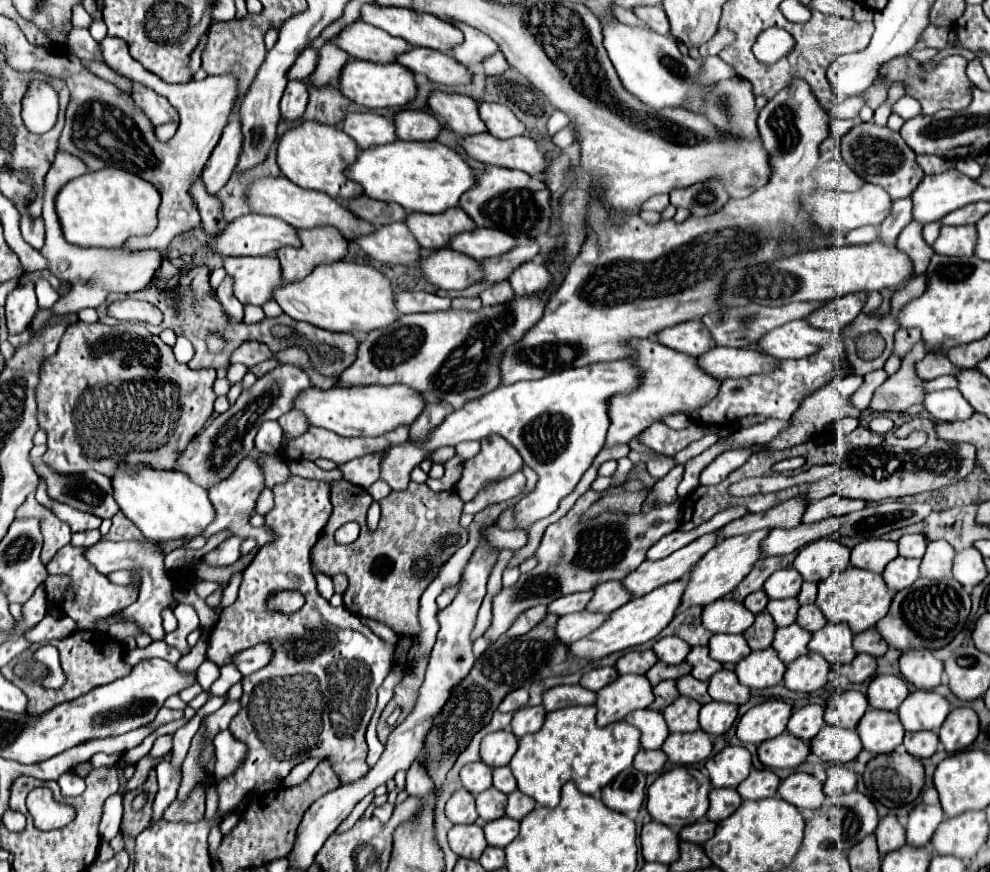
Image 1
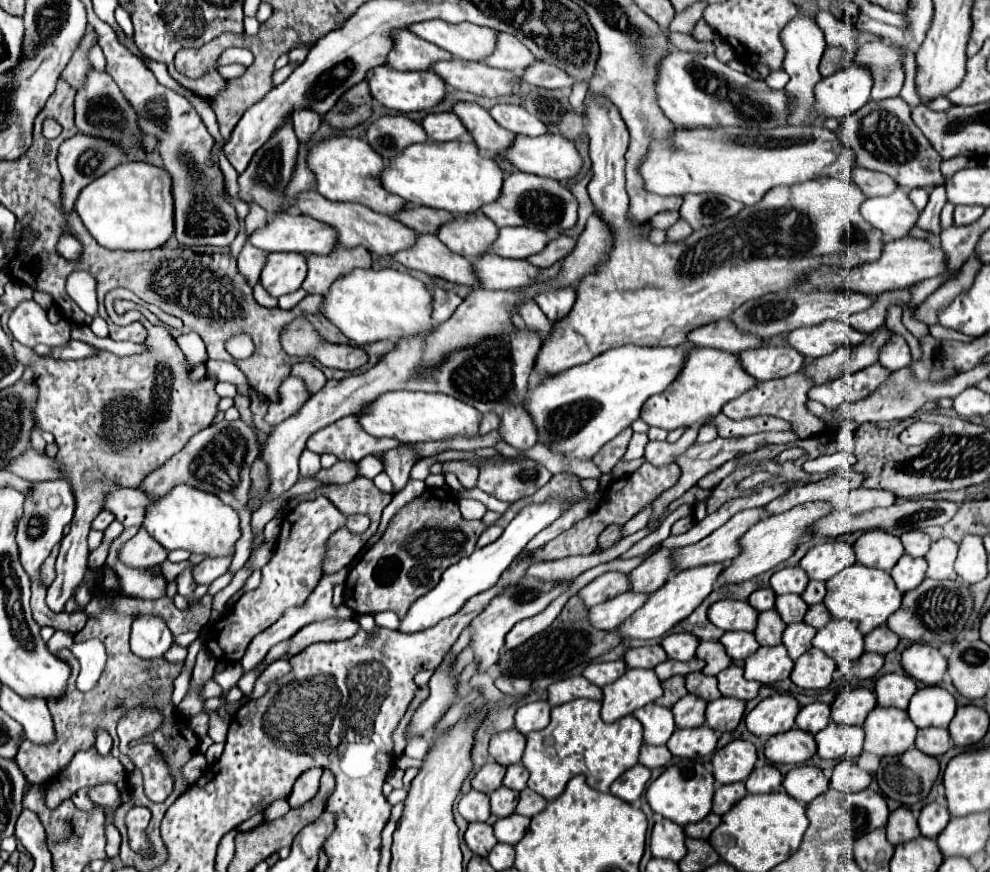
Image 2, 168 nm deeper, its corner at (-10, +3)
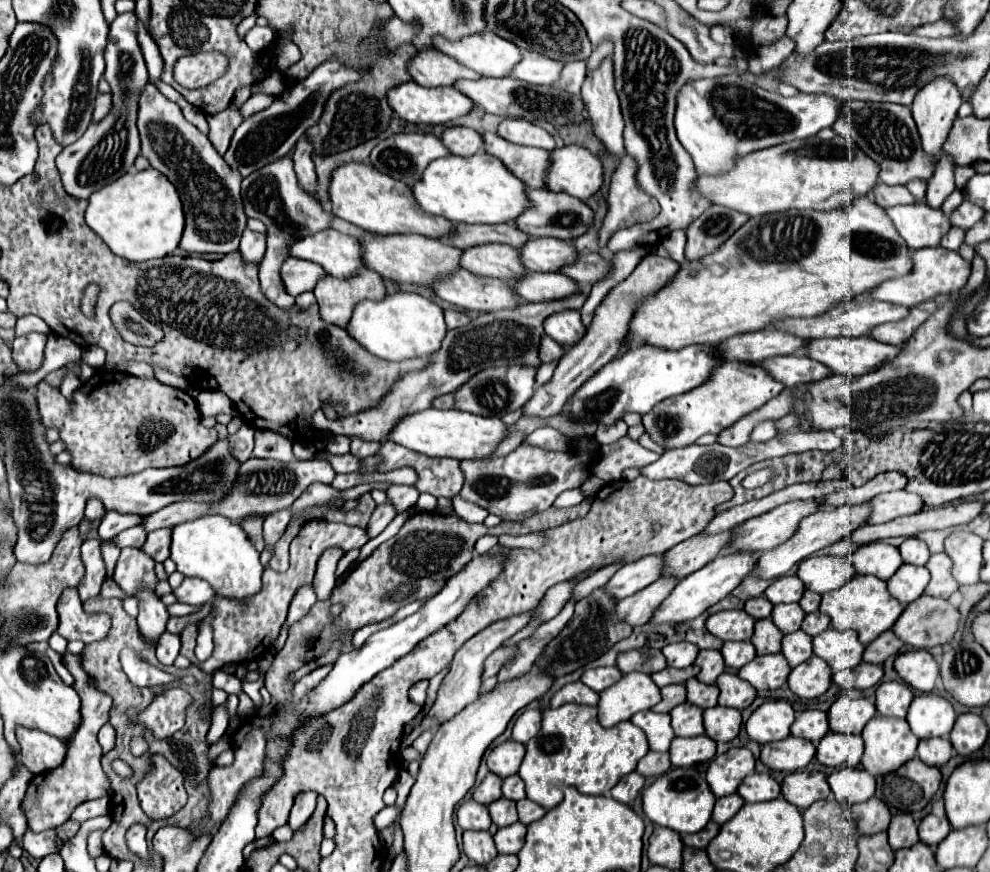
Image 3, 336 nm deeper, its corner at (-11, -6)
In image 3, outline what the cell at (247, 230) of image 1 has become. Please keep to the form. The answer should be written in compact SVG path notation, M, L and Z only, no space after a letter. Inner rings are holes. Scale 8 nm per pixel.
M334 228L298 240L292 244L290 256L322 264L322 268L336 278L356 276L358 270L364 268L360 240L346 236Z

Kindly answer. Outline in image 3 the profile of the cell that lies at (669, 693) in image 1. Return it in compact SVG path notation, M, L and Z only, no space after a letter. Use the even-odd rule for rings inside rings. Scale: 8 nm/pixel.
M672 684L662 688L662 700L652 708L656 712L670 712L674 706L686 702L686 688L684 684Z

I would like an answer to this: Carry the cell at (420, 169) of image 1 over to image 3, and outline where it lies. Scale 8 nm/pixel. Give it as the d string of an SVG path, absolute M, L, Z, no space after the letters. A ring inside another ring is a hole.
M478 152L476 156L468 158L450 154L446 158L434 160L426 168L422 180L412 186L414 198L424 212L444 216L454 224L504 224L508 220L512 222L532 206L526 190L528 188L524 186L524 182L488 152Z

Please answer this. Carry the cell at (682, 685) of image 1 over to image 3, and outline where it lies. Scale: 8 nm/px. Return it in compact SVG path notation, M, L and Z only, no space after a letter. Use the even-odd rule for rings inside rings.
M690 678L686 682L686 690L688 690L686 700L690 704L696 704L696 706L700 706L704 710L718 704L718 688L716 686L708 686L708 684L702 684L696 678Z

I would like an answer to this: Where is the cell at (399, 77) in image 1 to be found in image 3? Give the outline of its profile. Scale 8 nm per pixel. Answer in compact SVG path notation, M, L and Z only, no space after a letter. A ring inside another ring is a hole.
M406 82L406 84L400 84L400 86L392 88L392 92L388 96L388 102L392 104L392 110L402 120L412 122L412 124L448 124L448 122L452 122L460 116L466 116L474 108L474 102L452 86L424 88L416 82Z

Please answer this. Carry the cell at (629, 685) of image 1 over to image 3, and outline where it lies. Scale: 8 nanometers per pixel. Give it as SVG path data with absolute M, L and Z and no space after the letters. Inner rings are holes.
M644 672L624 674L620 682L600 692L598 722L604 728L616 726L622 720L630 720L632 714L650 710L660 702L660 688Z

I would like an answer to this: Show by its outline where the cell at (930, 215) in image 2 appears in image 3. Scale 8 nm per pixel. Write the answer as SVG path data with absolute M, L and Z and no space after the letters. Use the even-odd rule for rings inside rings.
M948 154L940 156L936 170L934 170L932 178L928 180L928 192L926 192L926 202L932 208L940 208L942 202L946 200L946 196L956 188L954 186L954 168L956 168L956 164L954 164L952 156L948 156Z

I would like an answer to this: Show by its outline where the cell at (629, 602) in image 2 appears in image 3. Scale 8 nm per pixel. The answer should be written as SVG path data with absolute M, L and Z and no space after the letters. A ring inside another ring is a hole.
M668 576L668 578L658 578L652 586L646 586L644 590L624 598L618 602L618 616L622 620L626 620L632 626L640 626L646 624L652 614L656 612L656 608L662 604L662 600L672 592L672 588L678 584L676 576Z

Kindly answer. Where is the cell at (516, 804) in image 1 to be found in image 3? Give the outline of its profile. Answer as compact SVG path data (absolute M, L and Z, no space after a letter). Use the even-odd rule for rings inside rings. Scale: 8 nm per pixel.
M524 798L524 800L518 802L518 816L520 816L520 822L526 824L526 826L530 822L540 820L544 814L546 814L546 810L540 804L536 804L536 802L528 800L528 798Z

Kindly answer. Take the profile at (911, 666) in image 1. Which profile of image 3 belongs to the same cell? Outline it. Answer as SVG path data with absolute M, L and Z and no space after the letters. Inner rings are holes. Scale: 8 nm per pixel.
M908 650L904 654L898 654L894 660L894 670L908 686L920 692L932 692L940 676L936 660L926 650Z

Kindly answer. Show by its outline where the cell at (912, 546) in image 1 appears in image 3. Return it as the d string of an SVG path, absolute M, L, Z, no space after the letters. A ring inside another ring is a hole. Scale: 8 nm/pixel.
M906 538L900 544L900 554L906 564L914 564L914 566L924 566L930 558L930 550L928 550L926 542L922 542L918 538Z

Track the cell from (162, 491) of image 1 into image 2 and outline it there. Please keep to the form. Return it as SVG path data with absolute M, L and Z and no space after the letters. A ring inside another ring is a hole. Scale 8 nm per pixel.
M177 485L163 497L149 495L143 527L169 551L187 549L191 553L205 553L209 557L231 555L237 539L241 537L237 511L225 505L217 495L191 485Z

